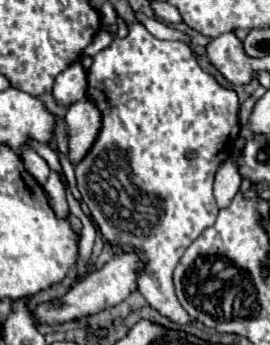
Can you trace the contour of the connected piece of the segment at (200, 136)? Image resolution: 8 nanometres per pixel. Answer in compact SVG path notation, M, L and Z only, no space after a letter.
M131 23L129 25L129 33L125 39L117 39L113 41L109 47L105 47L103 51L99 51L93 57L93 65L87 69L87 97L95 103L95 107L101 111L101 131L93 143L93 147L89 149L89 153L81 159L81 163L75 167L75 179L77 179L77 189L83 197L83 201L87 203L87 207L91 209L93 219L97 221L103 237L111 243L111 245L119 245L125 253L137 253L139 259L145 263L143 269L137 271L137 289L139 293L147 299L147 303L157 309L161 315L169 317L171 321L179 323L179 325L187 325L191 319L187 315L187 311L181 307L177 295L175 295L175 287L173 287L173 269L177 267L177 261L181 259L181 255L185 253L185 249L207 229L215 223L217 219L217 203L213 197L213 177L215 171L219 169L219 165L231 157L233 153L233 145L235 139L241 131L239 127L239 101L237 101L237 93L233 89L225 89L223 85L219 85L215 81L215 77L211 77L209 73L205 73L197 59L193 57L193 51L187 43L181 41L161 41L155 39L141 23Z

